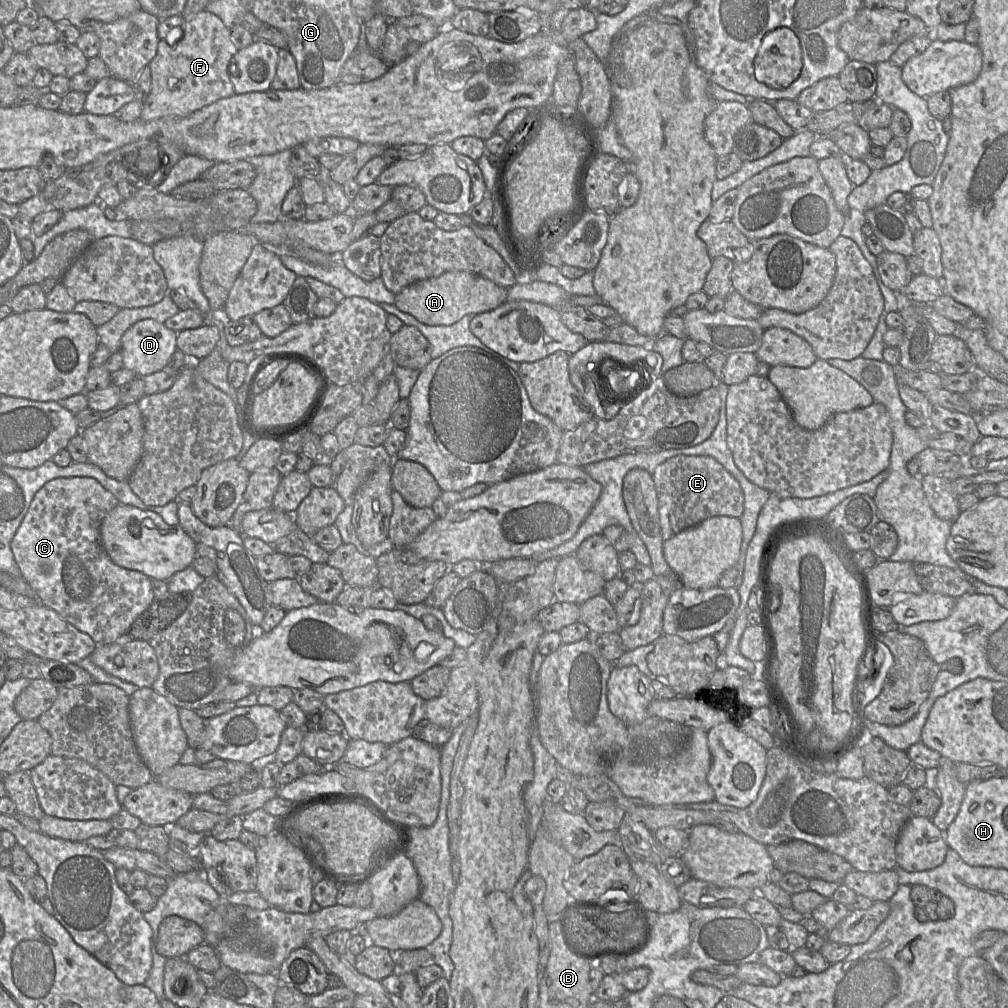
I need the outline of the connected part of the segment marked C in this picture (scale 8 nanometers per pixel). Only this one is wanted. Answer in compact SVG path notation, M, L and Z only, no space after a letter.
M92 477L52 479L35 493L10 542L22 578L35 591L38 602L54 610L79 631L88 634L97 645L115 643L155 600L152 580L139 571L116 565L102 546L101 522L118 504L116 497Z

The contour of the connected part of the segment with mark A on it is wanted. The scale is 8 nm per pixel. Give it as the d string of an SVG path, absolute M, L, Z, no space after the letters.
M448 271L438 277L414 282L395 295L394 306L426 325L452 325L467 314L496 309L506 301L507 288L466 271Z

